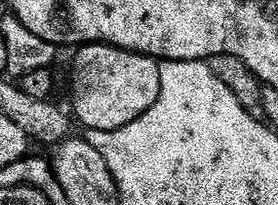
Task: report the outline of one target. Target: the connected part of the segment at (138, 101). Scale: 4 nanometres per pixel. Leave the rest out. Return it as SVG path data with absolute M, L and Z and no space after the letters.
M84 44L78 49L75 65L71 68L71 104L75 107L73 116L76 121L84 124L84 129L93 132L116 132L121 126L129 126L149 106L157 102L161 94L160 61L154 56L142 56L124 48L115 48L111 44Z

